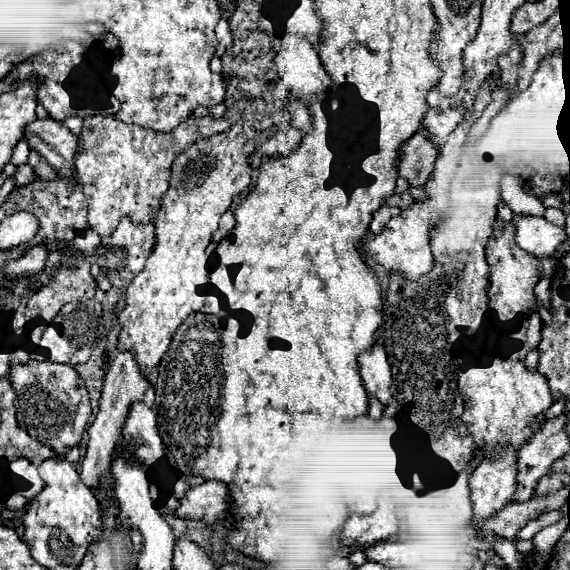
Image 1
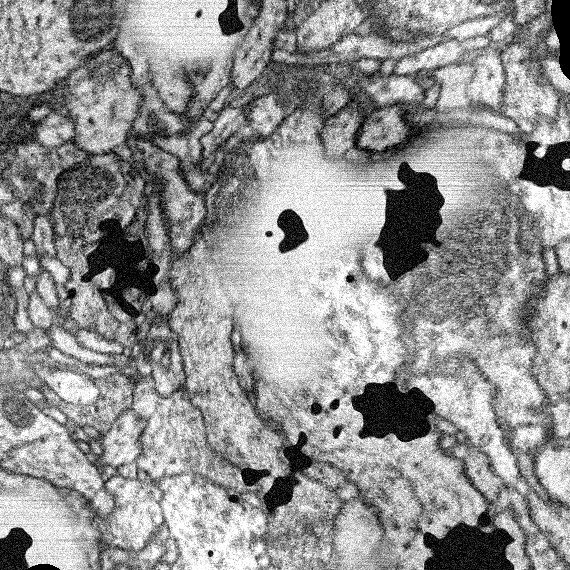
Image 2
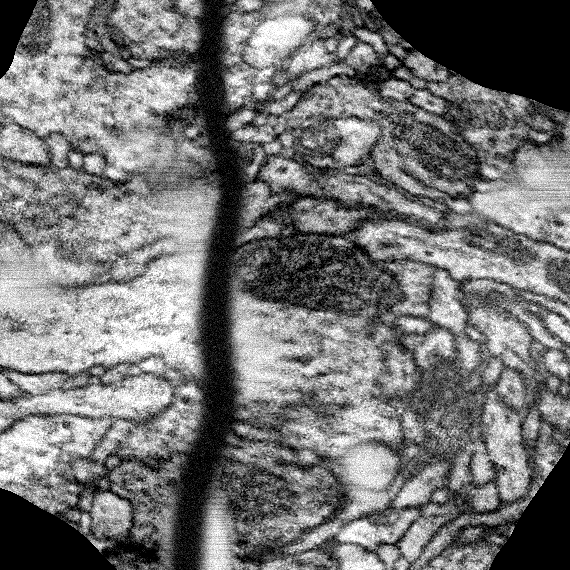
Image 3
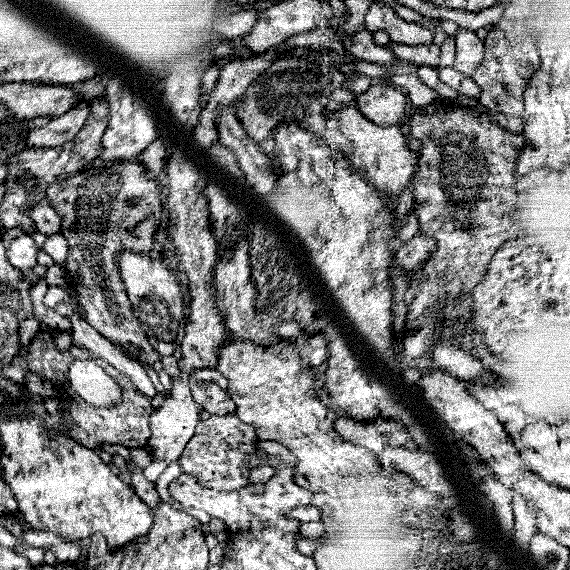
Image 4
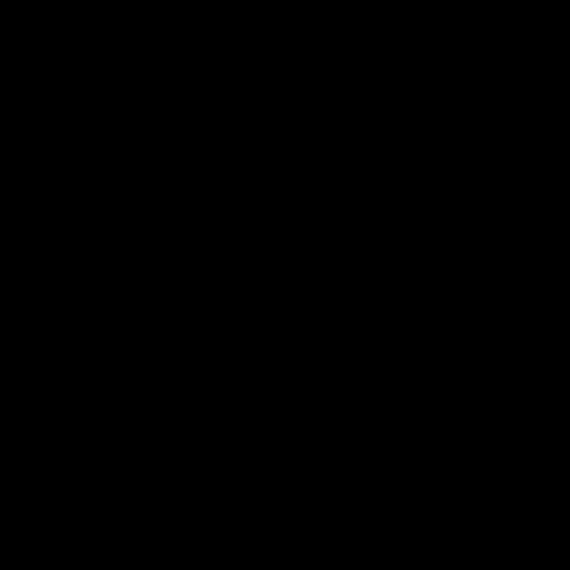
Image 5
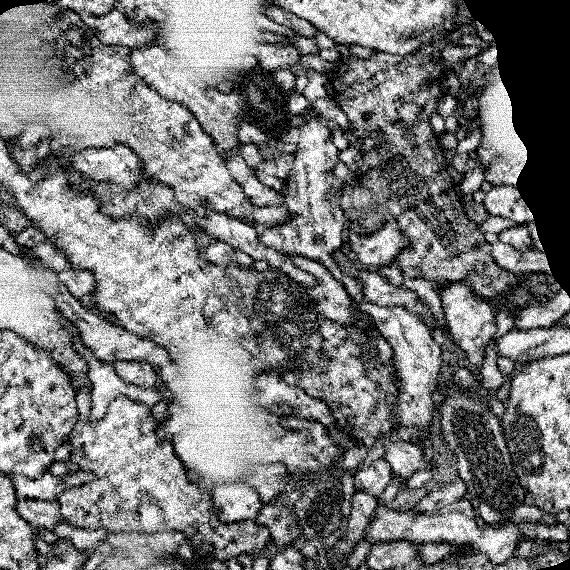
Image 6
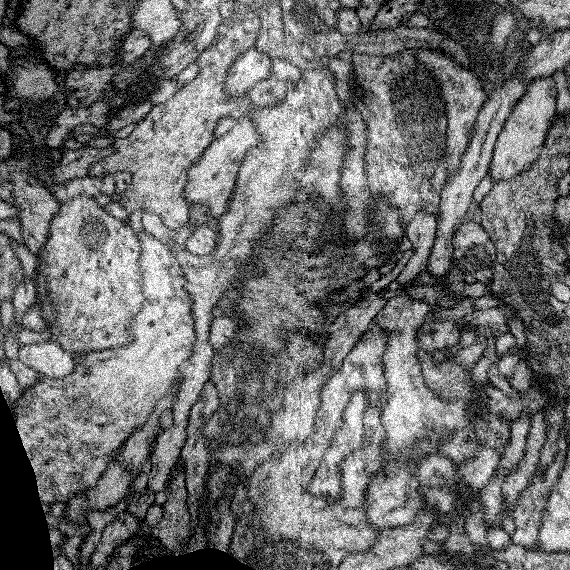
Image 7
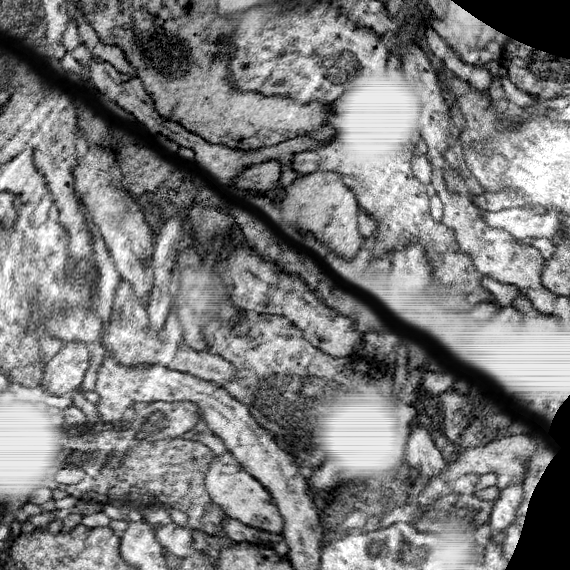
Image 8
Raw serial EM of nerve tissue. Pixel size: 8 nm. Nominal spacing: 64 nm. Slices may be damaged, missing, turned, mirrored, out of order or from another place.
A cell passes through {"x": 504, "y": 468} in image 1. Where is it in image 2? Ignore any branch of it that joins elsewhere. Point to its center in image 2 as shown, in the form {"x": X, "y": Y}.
{"x": 527, "y": 91}

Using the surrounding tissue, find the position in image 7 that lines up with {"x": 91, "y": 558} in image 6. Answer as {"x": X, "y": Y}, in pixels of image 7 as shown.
{"x": 83, "y": 121}

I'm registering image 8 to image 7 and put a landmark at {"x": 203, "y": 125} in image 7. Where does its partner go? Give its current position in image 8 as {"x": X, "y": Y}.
{"x": 383, "y": 211}

